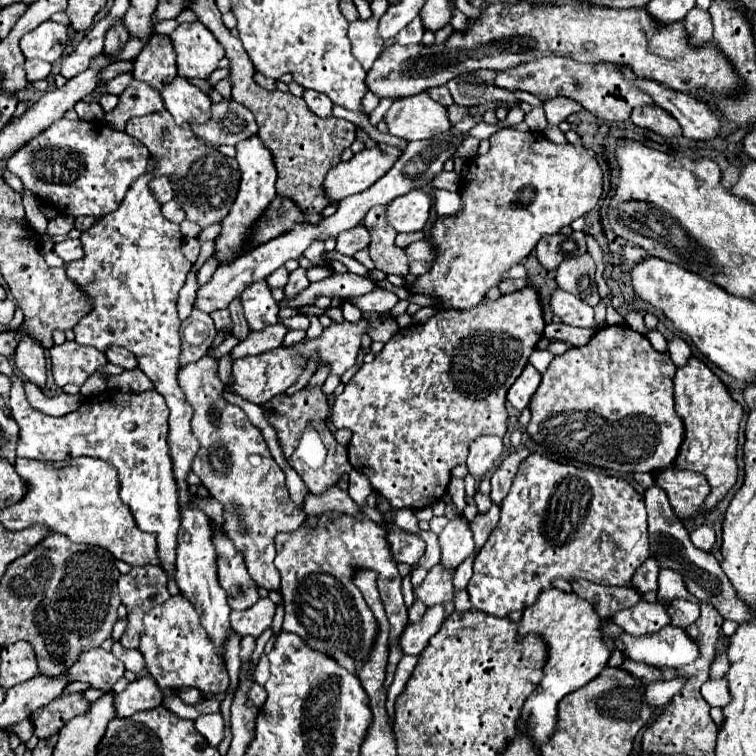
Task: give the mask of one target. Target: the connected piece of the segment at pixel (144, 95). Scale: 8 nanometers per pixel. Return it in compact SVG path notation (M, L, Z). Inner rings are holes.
M133 79L127 85L127 89L119 95L119 105L111 113L107 113L103 121L113 129L123 131L127 119L137 117L137 115L157 113L163 109L165 105L159 91L153 91L153 87L149 87L147 83L139 83L137 79Z

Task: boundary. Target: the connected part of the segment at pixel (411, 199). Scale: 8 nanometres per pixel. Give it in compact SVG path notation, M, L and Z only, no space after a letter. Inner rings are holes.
M413 189L389 203L387 219L399 233L421 231L429 219L431 203L431 193L425 189Z

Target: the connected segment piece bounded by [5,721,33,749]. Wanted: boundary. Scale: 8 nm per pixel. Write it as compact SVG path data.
M23 721L23 723L7 727L5 731L7 731L7 735L17 735L21 739L21 747L25 749L25 741L33 735L33 723L31 721Z

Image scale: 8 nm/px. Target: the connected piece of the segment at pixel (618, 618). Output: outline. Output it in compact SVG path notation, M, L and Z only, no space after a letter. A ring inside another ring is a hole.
M641 599L633 607L615 613L613 623L617 623L629 635L657 633L661 631L661 627L671 623L671 617L667 613L669 603L671 601L659 601L659 599L655 603L649 603Z

